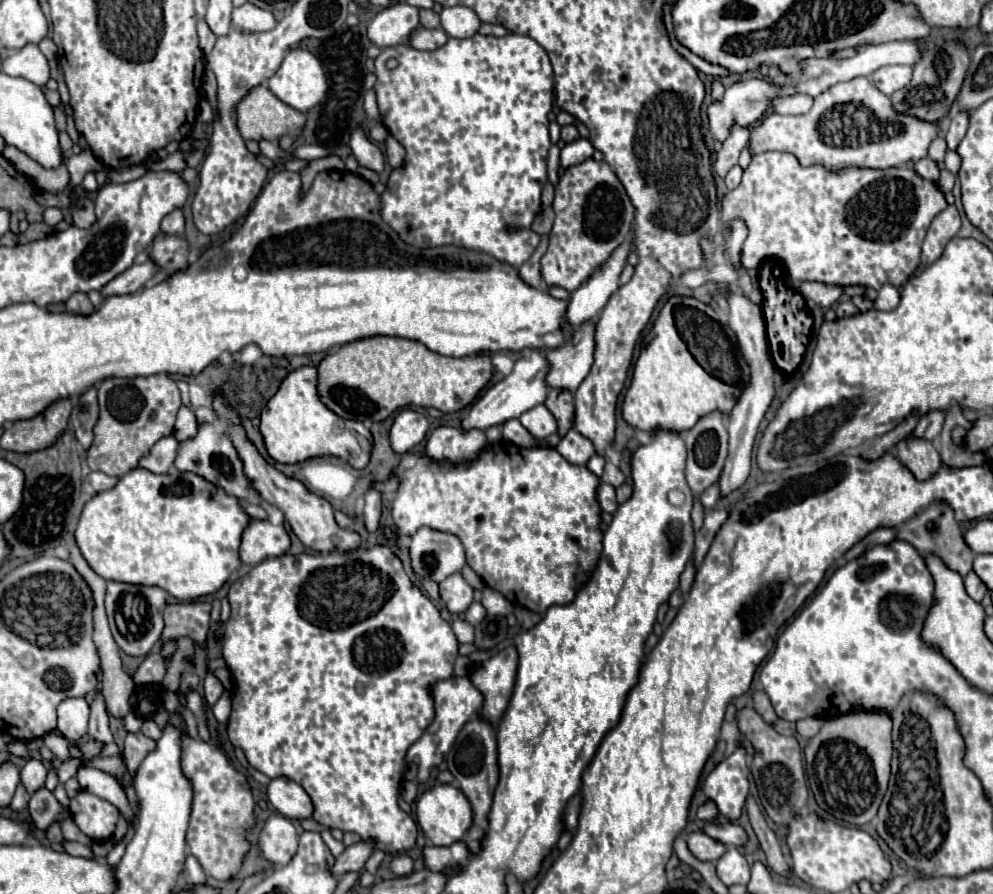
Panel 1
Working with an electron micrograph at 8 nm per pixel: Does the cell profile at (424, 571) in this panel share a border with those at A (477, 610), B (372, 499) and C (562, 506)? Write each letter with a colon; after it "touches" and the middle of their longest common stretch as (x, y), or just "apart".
A: apart
B: apart
C: touches (444, 531)

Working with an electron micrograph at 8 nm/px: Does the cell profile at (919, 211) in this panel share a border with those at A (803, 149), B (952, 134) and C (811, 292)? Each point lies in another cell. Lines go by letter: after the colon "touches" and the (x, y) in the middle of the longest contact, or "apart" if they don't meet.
A: touches (825, 167)
B: apart
C: touches (819, 281)

